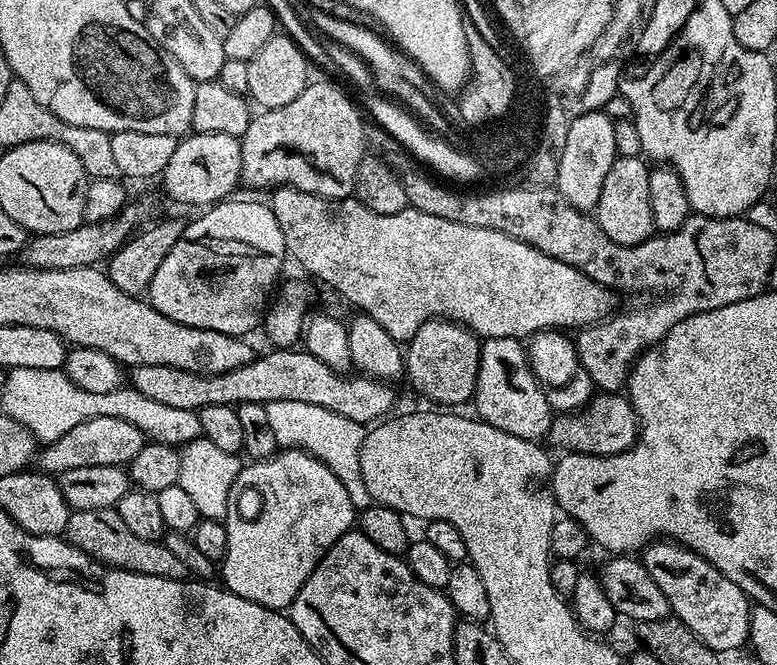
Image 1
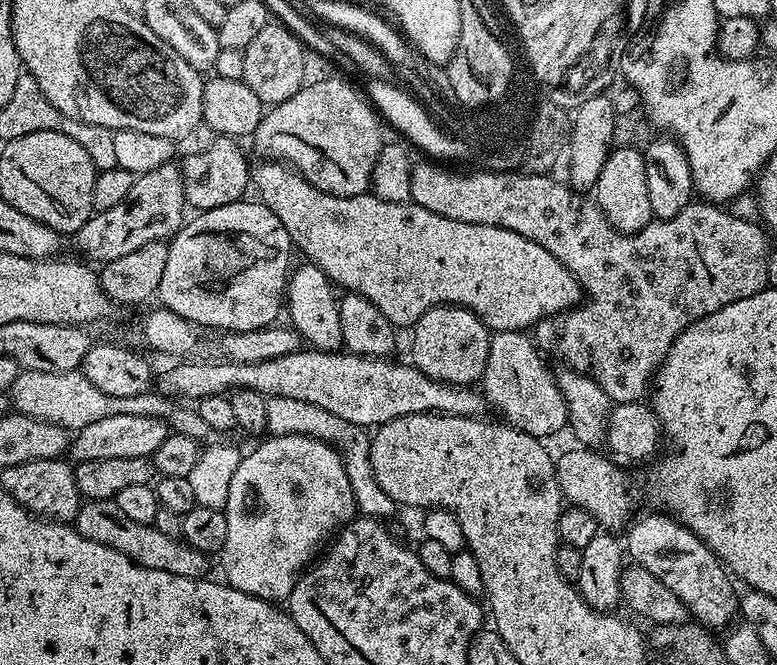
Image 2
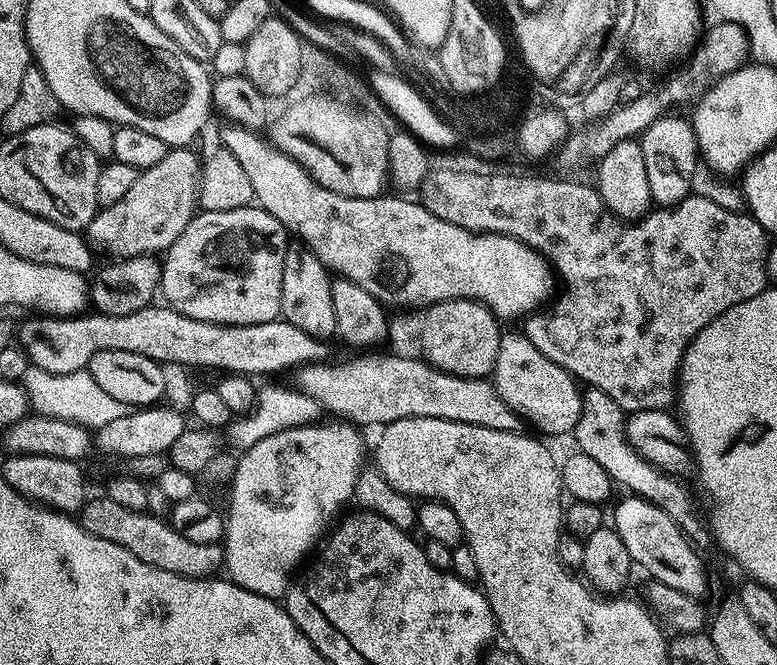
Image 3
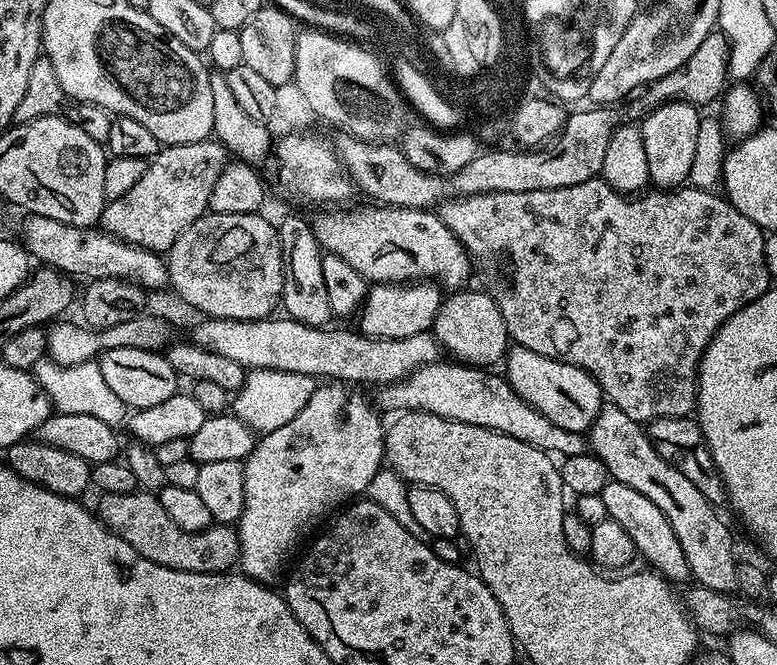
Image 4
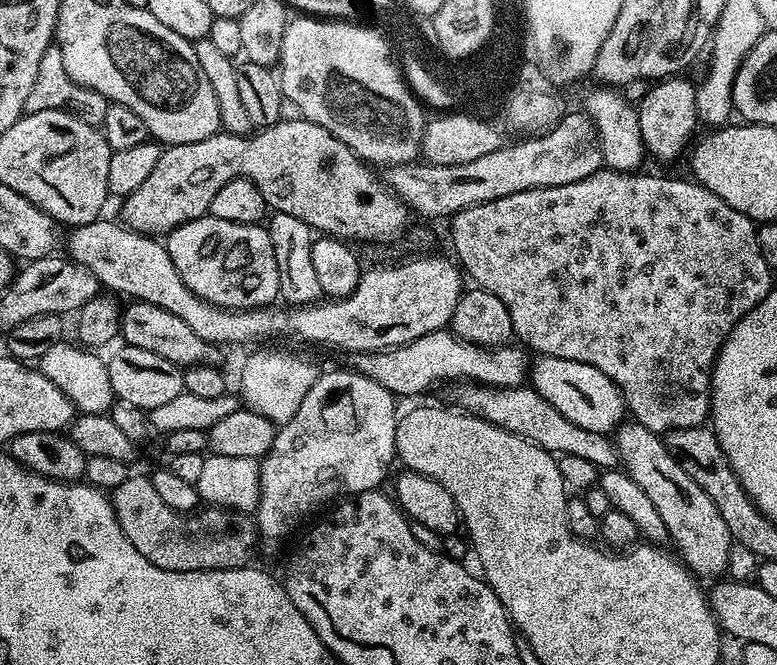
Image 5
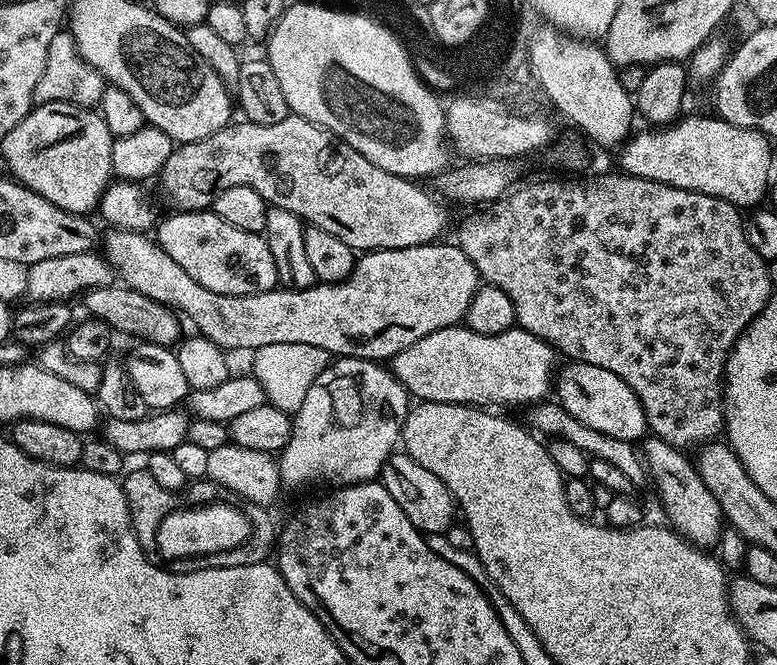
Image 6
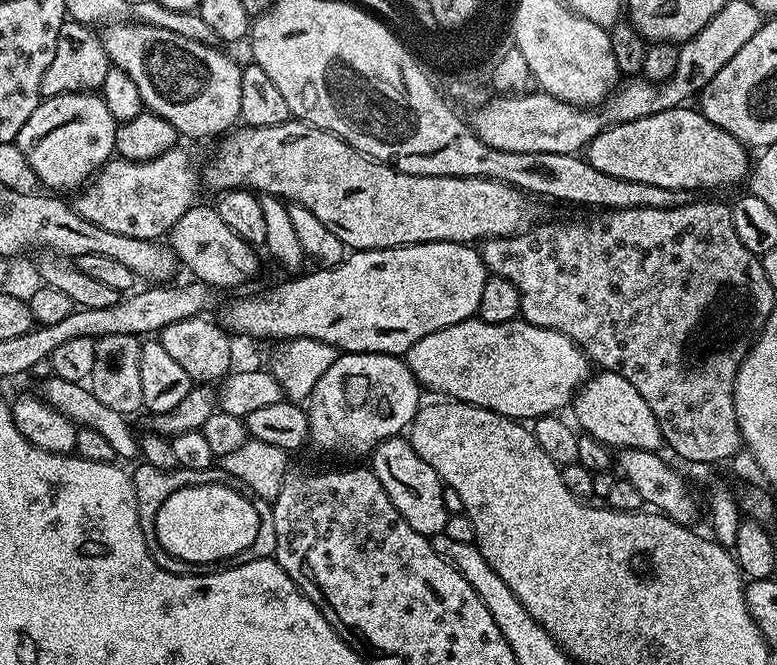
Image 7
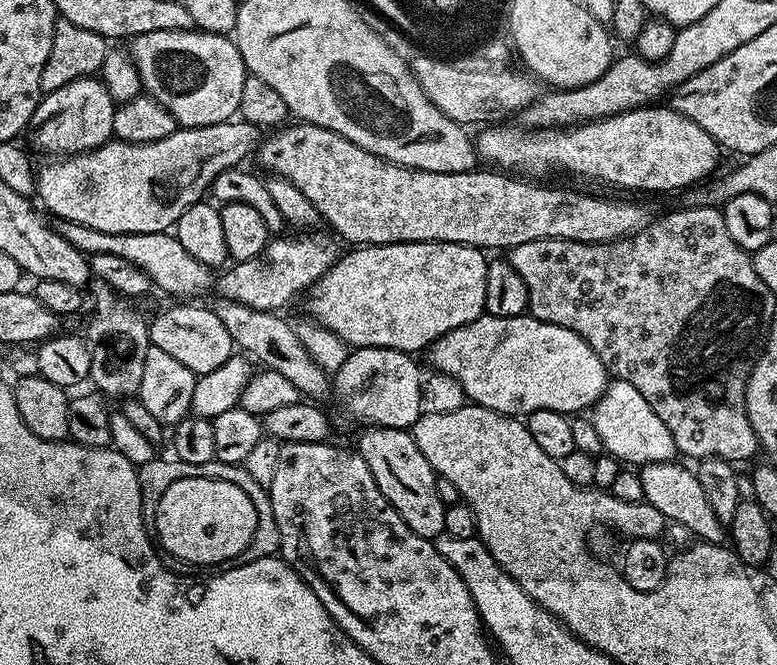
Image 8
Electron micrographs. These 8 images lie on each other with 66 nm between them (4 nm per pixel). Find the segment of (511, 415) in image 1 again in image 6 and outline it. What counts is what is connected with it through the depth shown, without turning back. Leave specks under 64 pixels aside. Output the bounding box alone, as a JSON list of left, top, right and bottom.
[554,362,649,442]

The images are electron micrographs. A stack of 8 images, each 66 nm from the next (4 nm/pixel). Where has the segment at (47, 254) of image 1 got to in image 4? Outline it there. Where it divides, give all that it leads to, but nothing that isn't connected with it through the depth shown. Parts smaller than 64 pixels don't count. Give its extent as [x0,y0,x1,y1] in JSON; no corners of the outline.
[99,138,229,253]

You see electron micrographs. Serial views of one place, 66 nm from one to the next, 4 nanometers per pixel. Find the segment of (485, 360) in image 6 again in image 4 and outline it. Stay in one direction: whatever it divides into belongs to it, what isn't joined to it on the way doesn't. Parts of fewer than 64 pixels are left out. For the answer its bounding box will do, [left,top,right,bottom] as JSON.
[191,318,442,386]

